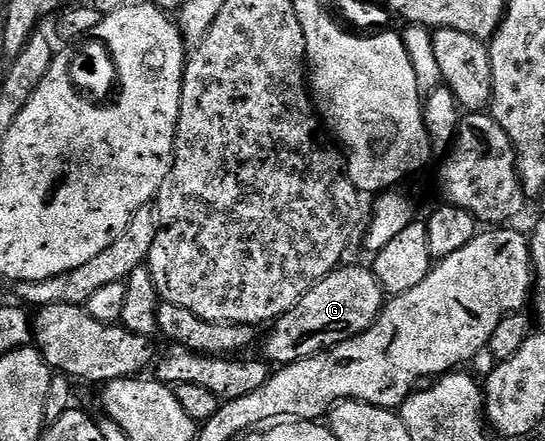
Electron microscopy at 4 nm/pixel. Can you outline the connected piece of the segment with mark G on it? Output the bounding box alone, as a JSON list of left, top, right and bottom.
[260,266,384,365]

